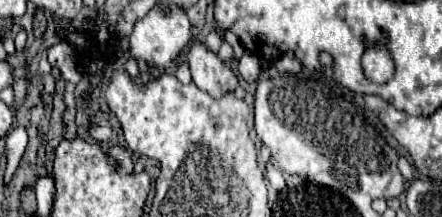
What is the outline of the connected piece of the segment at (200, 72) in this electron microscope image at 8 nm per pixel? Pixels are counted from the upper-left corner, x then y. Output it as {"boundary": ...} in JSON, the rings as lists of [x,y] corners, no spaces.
{"boundary":[[[194,42],[188,52],[188,64],[194,84],[208,92],[212,98],[222,98],[228,92],[234,92],[238,78],[234,72],[220,62],[220,58],[206,50],[204,44]]]}

